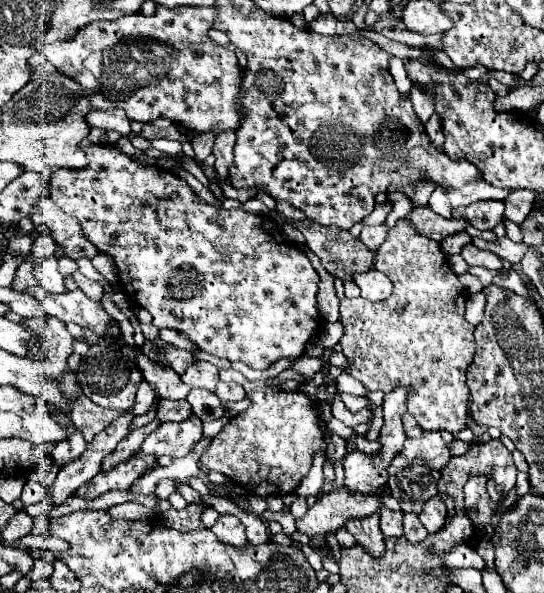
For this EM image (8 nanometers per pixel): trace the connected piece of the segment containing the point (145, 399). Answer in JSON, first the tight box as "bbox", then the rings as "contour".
{"bbox":[132,380,154,414],"contour":[[[142,380],[140,382],[140,388],[138,388],[138,396],[136,396],[136,404],[134,404],[134,408],[132,408],[132,414],[144,414],[144,412],[148,412],[150,410],[150,406],[152,406],[152,402],[154,402],[154,392],[152,392],[152,388],[150,388],[150,384],[146,384],[146,380]]]}

